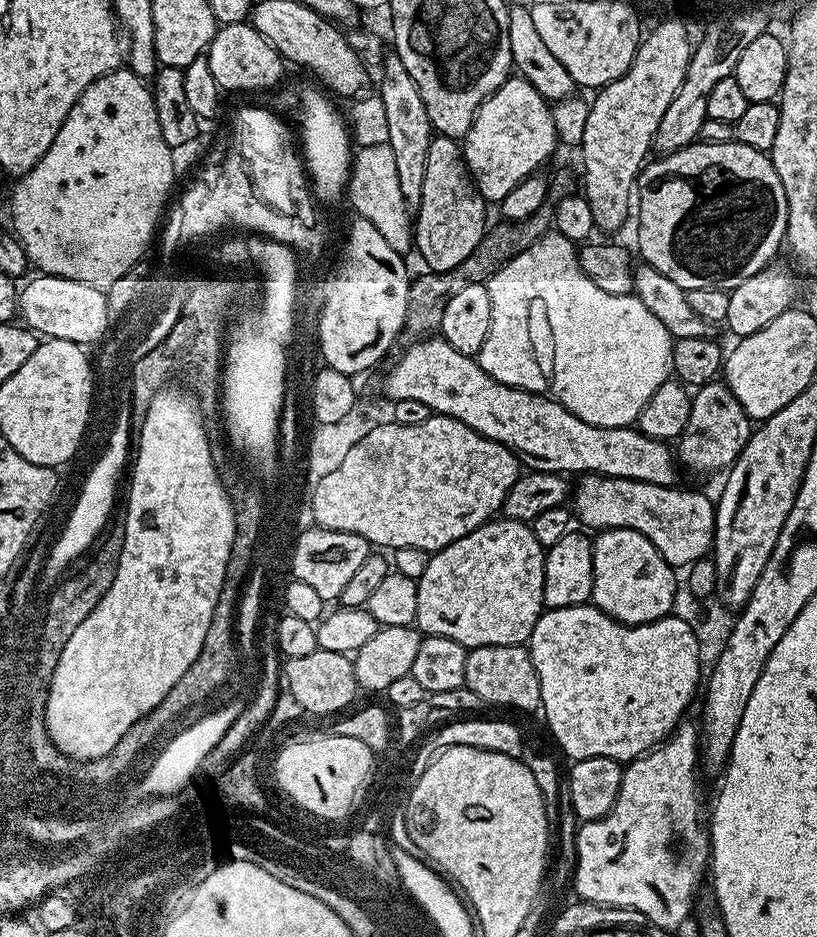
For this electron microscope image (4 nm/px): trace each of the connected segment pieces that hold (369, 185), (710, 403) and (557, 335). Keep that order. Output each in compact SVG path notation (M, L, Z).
M387 143L366 146L351 157L351 176L346 191L347 203L352 203L355 215L361 220L368 220L386 242L398 253L408 254L414 248L414 216L408 210L406 198L402 196L398 169Z
M723 382L702 384L695 389L690 406L690 418L686 430L678 437L678 460L681 465L696 472L720 472L732 467L740 457L754 431L753 421L746 410L734 398L734 394Z
M553 230L538 242L534 242L534 246L522 250L522 254L518 254L513 260L506 262L502 270L495 272L491 280L487 281L487 285L492 303L492 321L490 322L490 334L486 334L486 342L482 342L482 350L478 359L482 370L486 370L486 374L490 374L498 382L509 384L512 388L525 388L528 392L547 394L562 406L566 406L566 410L582 418L582 422L590 422L594 426L606 426L607 428L627 428L639 421L646 402L650 402L658 386L662 386L670 378L674 337L666 330L666 326L662 326L662 322L658 322L658 318L654 318L654 314L650 314L650 310L642 306L642 302L635 294L615 296L606 294L606 290L594 286L594 282L590 282L590 278L582 274L577 245L560 235L559 232Z

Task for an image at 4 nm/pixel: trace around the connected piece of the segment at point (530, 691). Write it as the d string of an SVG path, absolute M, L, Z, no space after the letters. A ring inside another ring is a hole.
M524 644L469 648L464 687L478 694L488 706L501 704L504 708L521 708L524 712L541 707L538 674L534 670L532 654Z

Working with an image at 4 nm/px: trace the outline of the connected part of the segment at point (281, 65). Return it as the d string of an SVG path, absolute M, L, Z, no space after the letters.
M251 23L226 24L217 27L214 38L210 42L207 53L210 74L214 74L214 82L221 93L228 92L257 92L275 89L284 76L286 61L280 57L278 50L258 34Z

